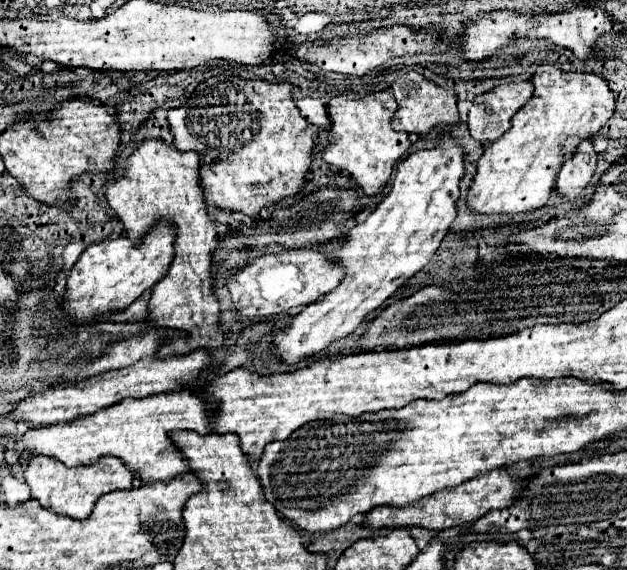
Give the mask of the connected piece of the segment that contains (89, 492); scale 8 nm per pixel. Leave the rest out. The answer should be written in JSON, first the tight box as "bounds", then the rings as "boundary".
{"bounds":[25,457,133,521],"boundary":[[[31,457],[27,461],[25,481],[31,487],[31,499],[39,501],[45,509],[81,521],[91,515],[95,501],[99,497],[117,489],[131,489],[133,473],[115,457],[103,457],[95,465],[71,467],[71,469],[51,457]]]}

